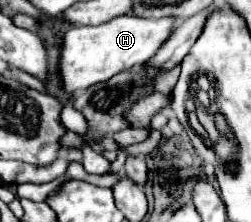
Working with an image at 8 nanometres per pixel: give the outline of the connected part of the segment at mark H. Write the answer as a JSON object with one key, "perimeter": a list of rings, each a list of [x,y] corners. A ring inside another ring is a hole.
{"perimeter":[[[117,16],[99,26],[73,26],[65,34],[63,54],[61,54],[61,78],[67,92],[85,92],[97,82],[105,82],[115,74],[129,70],[133,66],[143,66],[157,54],[157,50],[167,42],[173,32],[175,18],[139,18],[139,16]]]}

